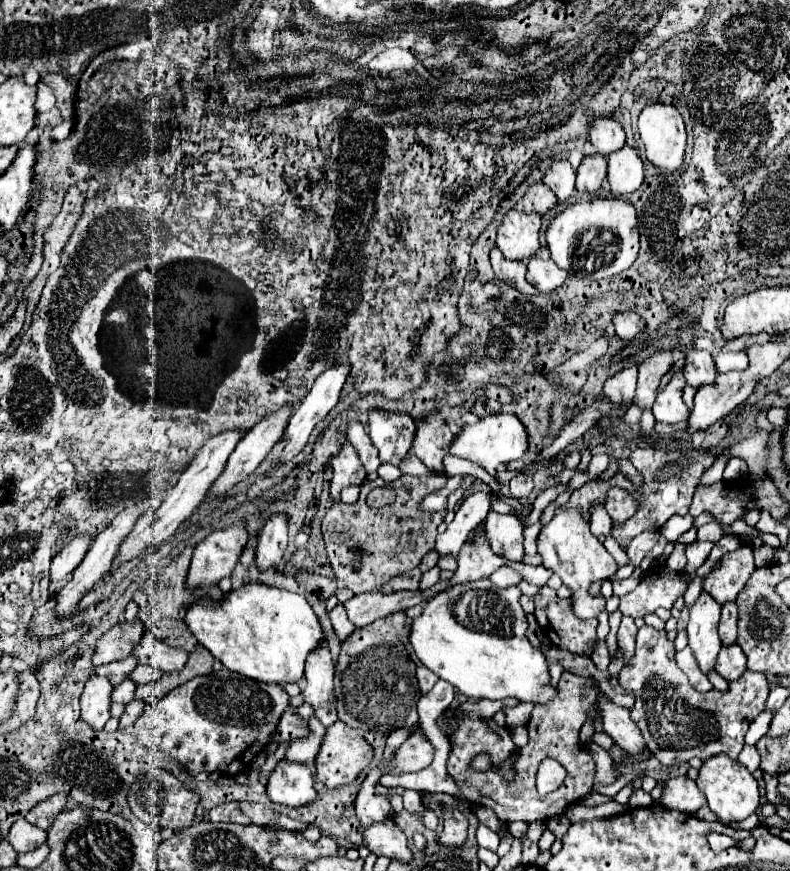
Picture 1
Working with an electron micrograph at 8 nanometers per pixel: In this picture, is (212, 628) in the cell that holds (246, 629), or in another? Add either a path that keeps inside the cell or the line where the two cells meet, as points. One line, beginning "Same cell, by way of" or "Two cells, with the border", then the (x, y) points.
Same cell, by way of (229, 628)

